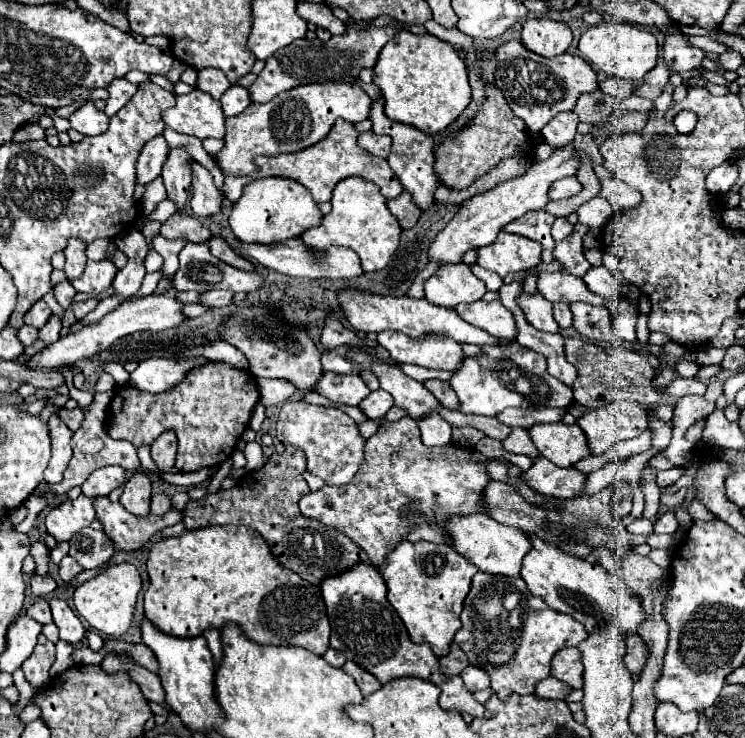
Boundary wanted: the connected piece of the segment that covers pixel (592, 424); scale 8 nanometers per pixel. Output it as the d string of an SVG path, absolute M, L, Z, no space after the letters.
M613 402L603 408L585 410L577 420L585 432L593 456L605 454L615 442L629 440L647 430L647 410L639 402Z

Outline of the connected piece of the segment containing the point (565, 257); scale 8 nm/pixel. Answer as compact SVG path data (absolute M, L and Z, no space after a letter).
M575 224L573 234L555 246L553 258L561 264L563 272L573 276L583 276L591 268L591 264L583 256L583 244L581 244L581 238L587 230L589 228L585 224Z

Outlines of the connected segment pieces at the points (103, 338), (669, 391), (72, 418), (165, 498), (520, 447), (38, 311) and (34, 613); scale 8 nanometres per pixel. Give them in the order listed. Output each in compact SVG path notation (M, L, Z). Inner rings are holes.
M171 288L167 294L163 296L145 296L141 300L135 300L135 302L125 302L121 304L119 308L111 310L109 314L105 314L99 322L93 322L93 324L87 324L83 326L81 330L77 332L71 332L67 336L61 336L57 342L53 342L51 346L45 346L41 348L37 354L31 356L31 360L27 360L25 368L57 368L57 366L65 366L65 364L75 364L79 360L85 360L85 358L91 358L99 352L103 352L105 348L109 348L117 338L121 336L127 336L127 334L133 334L133 332L139 332L139 330L153 330L153 332L159 332L159 330L169 330L169 328L175 328L179 326L181 322L185 322L187 318L181 314L181 308L183 304L179 304L175 300L175 288Z
M677 378L675 382L667 384L663 390L669 398L677 400L677 398L683 398L683 396L689 396L689 394L705 394L705 384L697 378Z
M61 408L59 412L59 418L63 418L63 422L71 428L71 430L77 430L83 422L83 412L81 408L75 408L75 410L67 410L67 408Z
M155 494L151 498L151 514L165 514L171 510L171 496L169 494Z
M513 428L513 432L509 434L509 438L505 438L505 450L513 452L513 454L525 454L531 460L535 460L539 456L535 444L529 438L529 432L525 428Z
M39 300L39 302L35 302L35 304L31 306L31 310L25 314L25 324L29 324L29 326L33 326L33 328L39 330L39 328L45 326L47 316L51 316L51 308L49 308L43 300Z
M37 600L37 602L27 610L27 614L31 614L31 618L35 618L35 620L41 622L41 624L49 624L49 622L51 622L51 610L49 610L47 600Z

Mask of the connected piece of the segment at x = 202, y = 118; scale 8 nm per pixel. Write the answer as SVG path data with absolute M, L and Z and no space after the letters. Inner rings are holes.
M191 90L189 94L177 96L177 104L163 112L163 122L169 128L199 140L225 136L221 104L209 94L203 94L203 90Z

